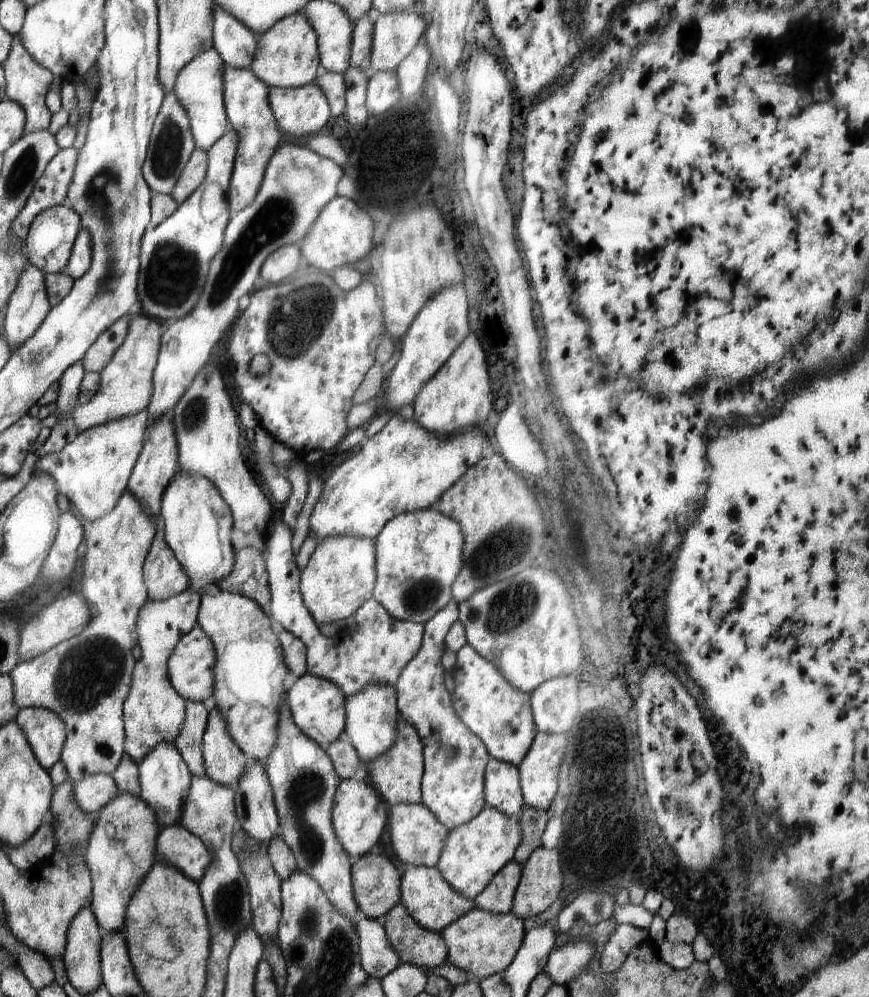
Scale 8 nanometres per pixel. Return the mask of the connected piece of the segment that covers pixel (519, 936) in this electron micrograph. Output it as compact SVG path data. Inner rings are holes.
M474 908L440 932L448 949L446 964L462 968L478 981L503 972L510 966L516 952L522 946L526 934L523 922L524 920L512 912L496 914Z

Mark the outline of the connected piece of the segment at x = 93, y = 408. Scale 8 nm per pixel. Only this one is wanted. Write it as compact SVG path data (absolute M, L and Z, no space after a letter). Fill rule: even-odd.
M140 312L132 315L123 343L116 349L109 364L99 372L98 392L87 402L88 406L76 405L75 409L72 409L71 417L76 423L78 433L147 408L152 396L153 370L157 363L160 345L160 323Z

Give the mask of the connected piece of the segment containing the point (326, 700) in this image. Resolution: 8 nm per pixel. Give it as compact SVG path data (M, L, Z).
M310 673L303 674L286 692L286 702L296 726L325 751L342 734L345 727L345 694L333 682Z

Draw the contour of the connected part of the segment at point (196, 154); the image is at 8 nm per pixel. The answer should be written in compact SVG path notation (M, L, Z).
M195 148L172 189L172 198L182 204L201 184L207 173L207 151Z

